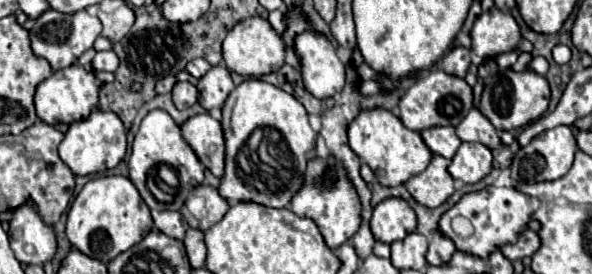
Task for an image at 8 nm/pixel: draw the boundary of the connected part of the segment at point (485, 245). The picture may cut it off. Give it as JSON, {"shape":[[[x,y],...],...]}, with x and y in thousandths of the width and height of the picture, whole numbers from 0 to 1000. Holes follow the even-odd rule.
{"shape":[[[821,679],[814,693],[804,701],[791,701],[784,708],[760,766],[753,766],[753,781],[747,781],[743,810],[740,810],[740,847],[753,869],[760,869],[770,898],[770,912],[780,912],[784,927],[801,927],[807,942],[824,942],[834,912],[855,898],[855,891],[868,891],[875,876],[875,861],[892,839],[892,810],[899,803],[902,766],[909,759],[909,737],[892,715],[882,708],[875,686],[858,679],[858,686],[838,686],[838,679]],[[767,788],[787,788],[797,825],[801,825],[801,854],[787,876],[774,869],[760,825],[760,803]]]}

